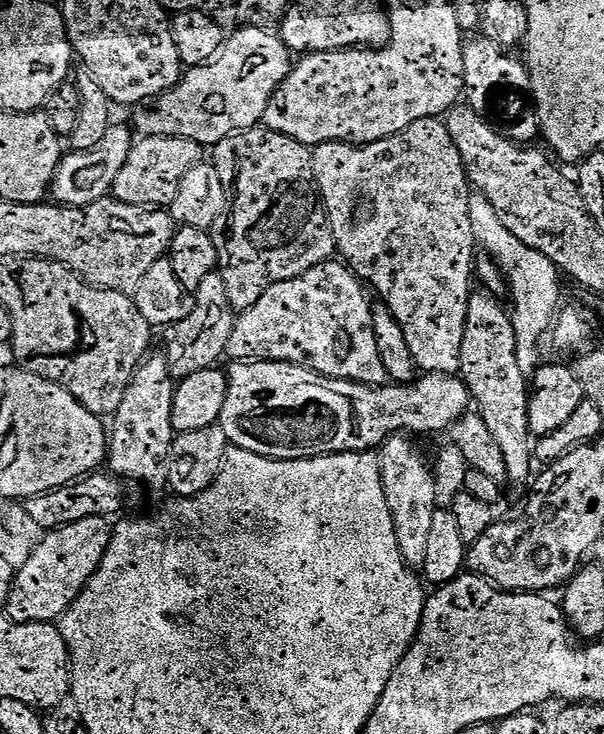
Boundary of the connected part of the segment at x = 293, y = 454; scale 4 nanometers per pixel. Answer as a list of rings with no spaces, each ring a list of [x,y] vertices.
[[[250,360],[232,362],[227,366],[228,393],[220,420],[229,445],[271,460],[309,460],[349,451],[348,396],[340,389],[343,387],[297,364]]]

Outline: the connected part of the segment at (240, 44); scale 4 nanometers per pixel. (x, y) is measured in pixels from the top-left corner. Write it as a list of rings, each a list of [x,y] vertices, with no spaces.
[[[245,28],[229,35],[226,47],[216,59],[200,68],[187,69],[172,91],[140,110],[145,112],[136,116],[139,135],[144,138],[176,136],[209,146],[219,140],[231,141],[241,132],[257,127],[272,96],[294,69],[288,45],[279,35],[272,34],[268,30]]]

